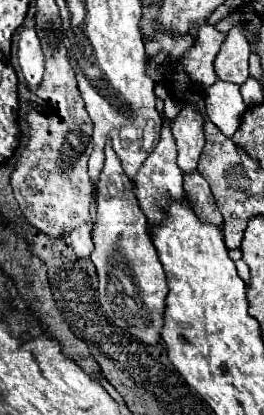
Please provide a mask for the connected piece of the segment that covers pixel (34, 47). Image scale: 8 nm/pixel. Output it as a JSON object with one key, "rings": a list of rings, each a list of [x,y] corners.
{"rings":[[[24,27],[18,35],[18,65],[28,83],[28,89],[38,89],[38,81],[42,81],[42,49],[32,27]]]}

